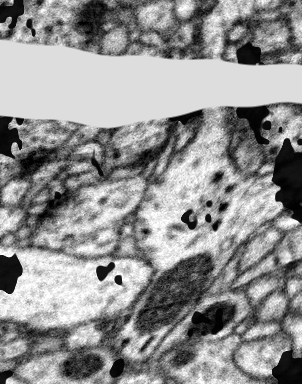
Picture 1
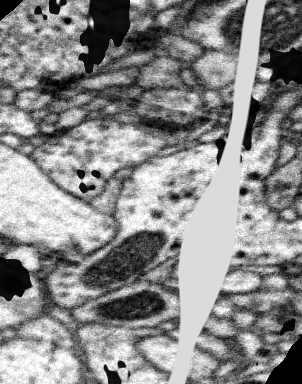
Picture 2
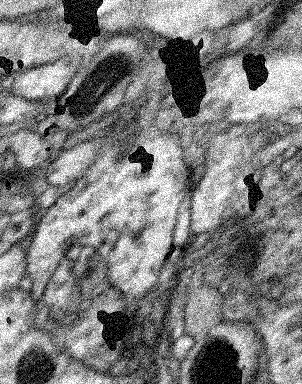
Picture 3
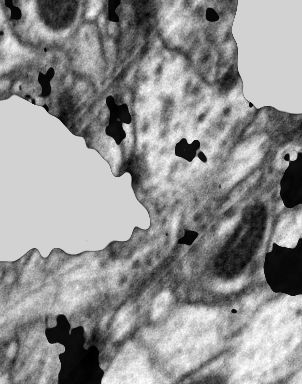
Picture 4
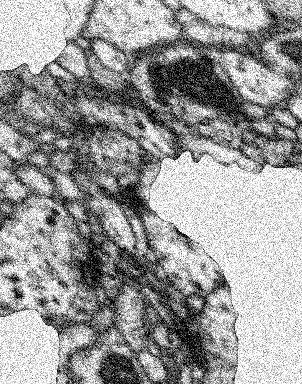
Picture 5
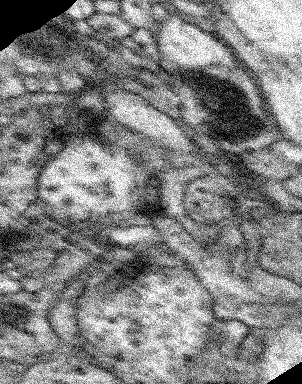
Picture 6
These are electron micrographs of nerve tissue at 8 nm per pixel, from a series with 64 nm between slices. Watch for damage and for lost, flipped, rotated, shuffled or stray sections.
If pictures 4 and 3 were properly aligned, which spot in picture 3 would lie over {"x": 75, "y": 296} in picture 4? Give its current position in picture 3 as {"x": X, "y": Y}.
{"x": 276, "y": 75}

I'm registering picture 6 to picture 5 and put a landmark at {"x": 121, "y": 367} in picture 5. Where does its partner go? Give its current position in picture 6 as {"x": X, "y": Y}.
{"x": 18, "y": 309}

